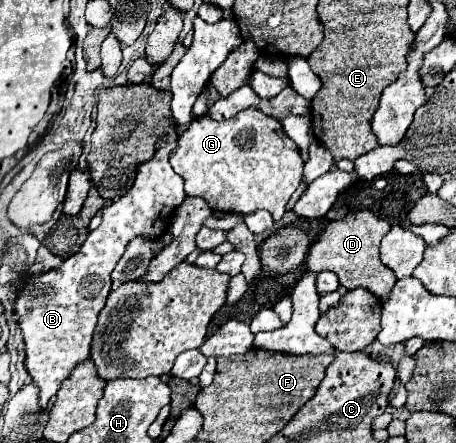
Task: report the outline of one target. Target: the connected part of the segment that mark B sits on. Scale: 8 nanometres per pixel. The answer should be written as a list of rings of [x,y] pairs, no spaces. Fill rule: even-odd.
[[[164,143],[152,159],[136,169],[130,191],[114,199],[114,203],[102,211],[102,225],[88,233],[78,255],[68,257],[58,269],[34,277],[34,281],[28,281],[18,293],[16,315],[26,341],[26,367],[40,387],[42,407],[56,395],[62,381],[72,373],[72,367],[88,359],[96,319],[110,291],[110,273],[124,255],[126,245],[134,237],[160,237],[168,229],[176,207],[182,203],[184,181],[170,165],[170,155],[176,147],[178,143]]]

